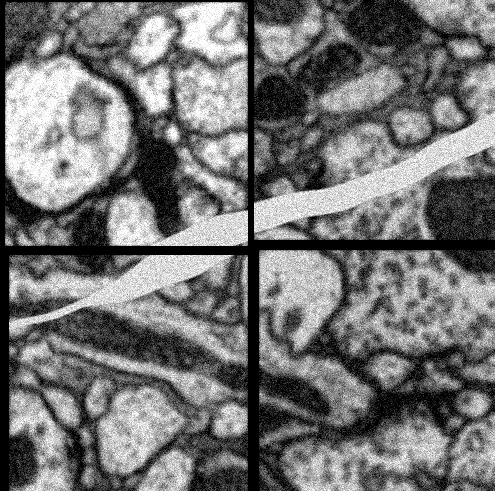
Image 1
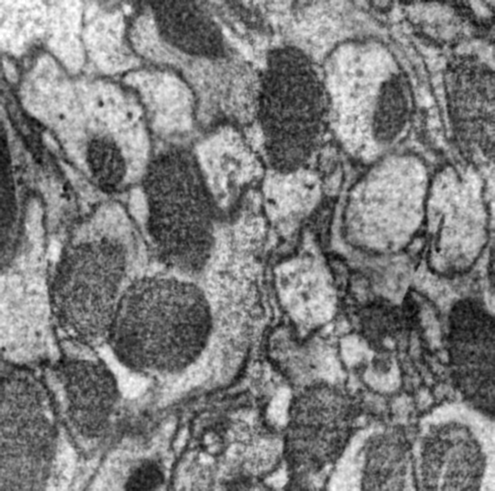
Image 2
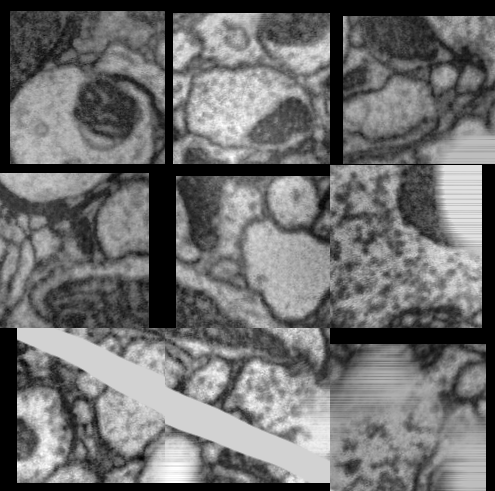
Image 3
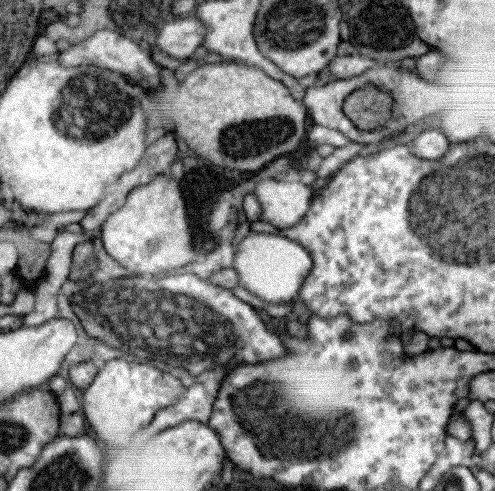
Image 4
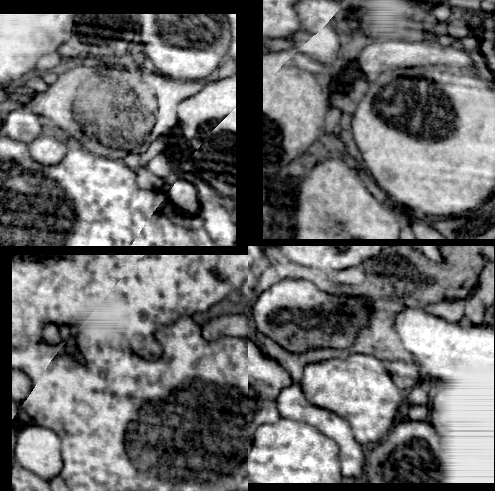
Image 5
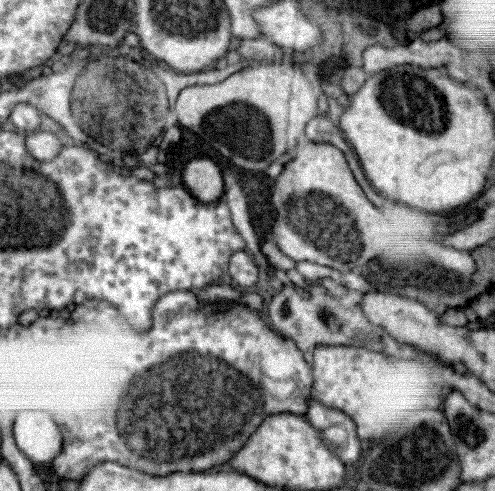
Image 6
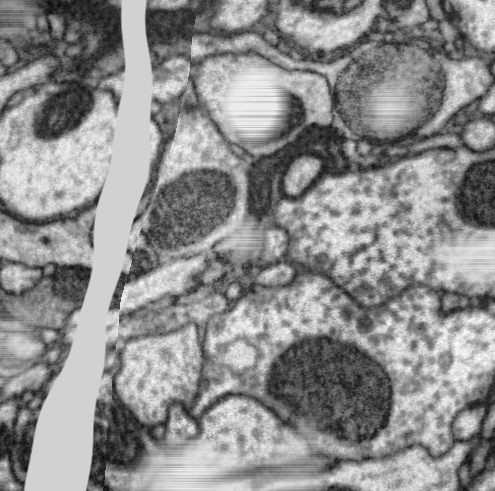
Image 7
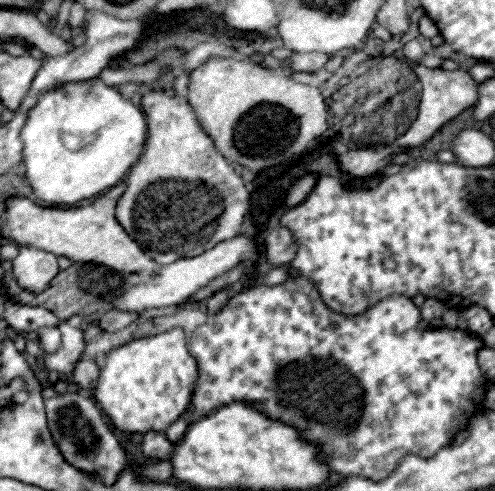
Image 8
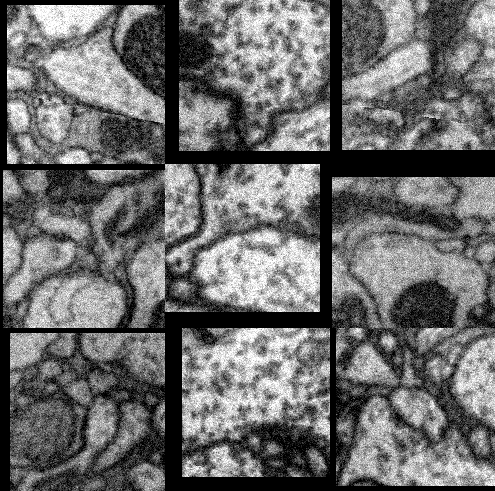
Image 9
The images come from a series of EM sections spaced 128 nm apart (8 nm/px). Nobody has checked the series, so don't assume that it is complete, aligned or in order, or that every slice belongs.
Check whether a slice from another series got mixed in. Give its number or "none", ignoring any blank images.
2

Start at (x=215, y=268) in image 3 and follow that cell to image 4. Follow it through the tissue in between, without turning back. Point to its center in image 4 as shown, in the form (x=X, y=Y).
(x=228, y=279)

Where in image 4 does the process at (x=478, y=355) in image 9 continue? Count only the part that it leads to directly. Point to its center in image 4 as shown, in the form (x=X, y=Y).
(x=125, y=396)

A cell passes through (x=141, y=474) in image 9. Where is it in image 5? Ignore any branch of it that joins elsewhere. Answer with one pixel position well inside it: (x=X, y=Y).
(x=47, y=152)

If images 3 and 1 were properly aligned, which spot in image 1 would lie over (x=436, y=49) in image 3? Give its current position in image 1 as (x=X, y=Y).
(x=418, y=27)

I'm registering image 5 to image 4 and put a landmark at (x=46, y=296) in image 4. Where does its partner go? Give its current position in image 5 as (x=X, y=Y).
(x=439, y=296)

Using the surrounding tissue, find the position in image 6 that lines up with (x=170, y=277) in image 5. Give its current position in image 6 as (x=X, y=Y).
(x=166, y=259)

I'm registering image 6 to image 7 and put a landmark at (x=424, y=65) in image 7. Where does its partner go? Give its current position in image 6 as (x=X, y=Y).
(x=88, y=76)

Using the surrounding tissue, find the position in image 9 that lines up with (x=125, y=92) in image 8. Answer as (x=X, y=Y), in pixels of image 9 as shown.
(x=115, y=260)

